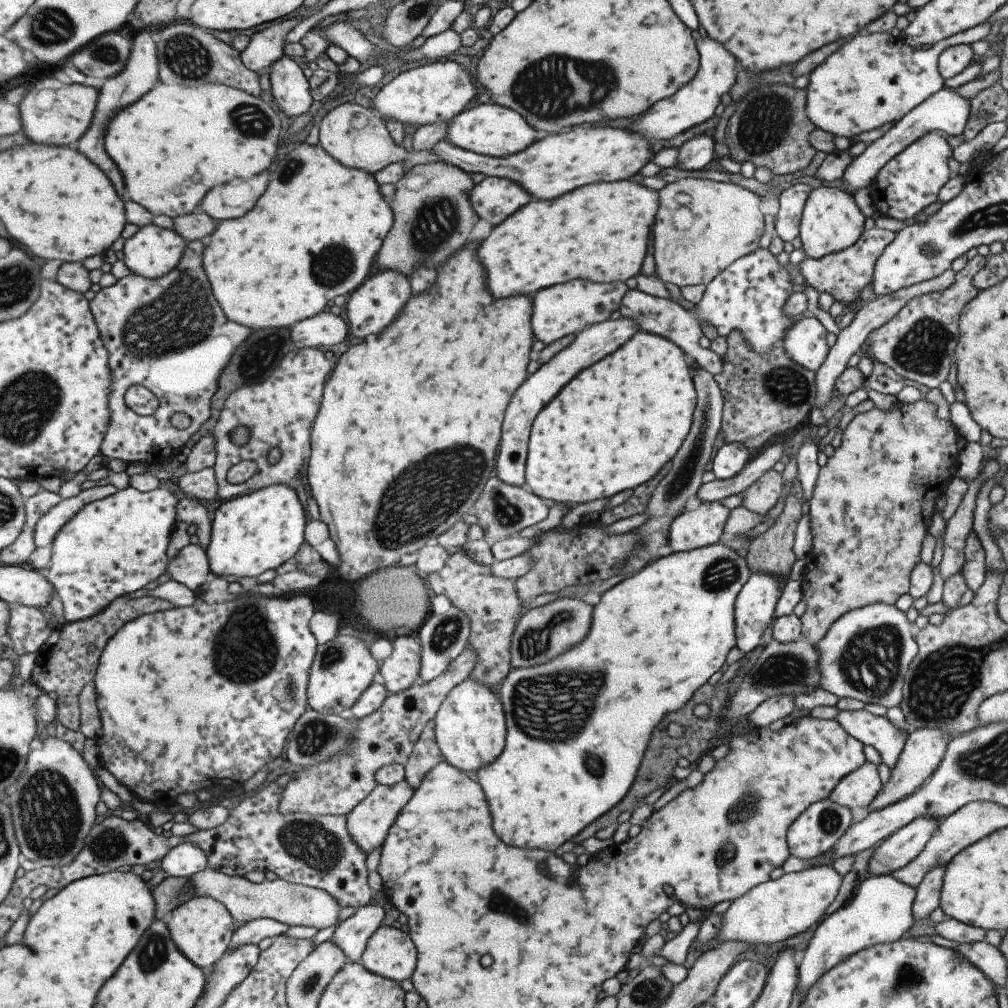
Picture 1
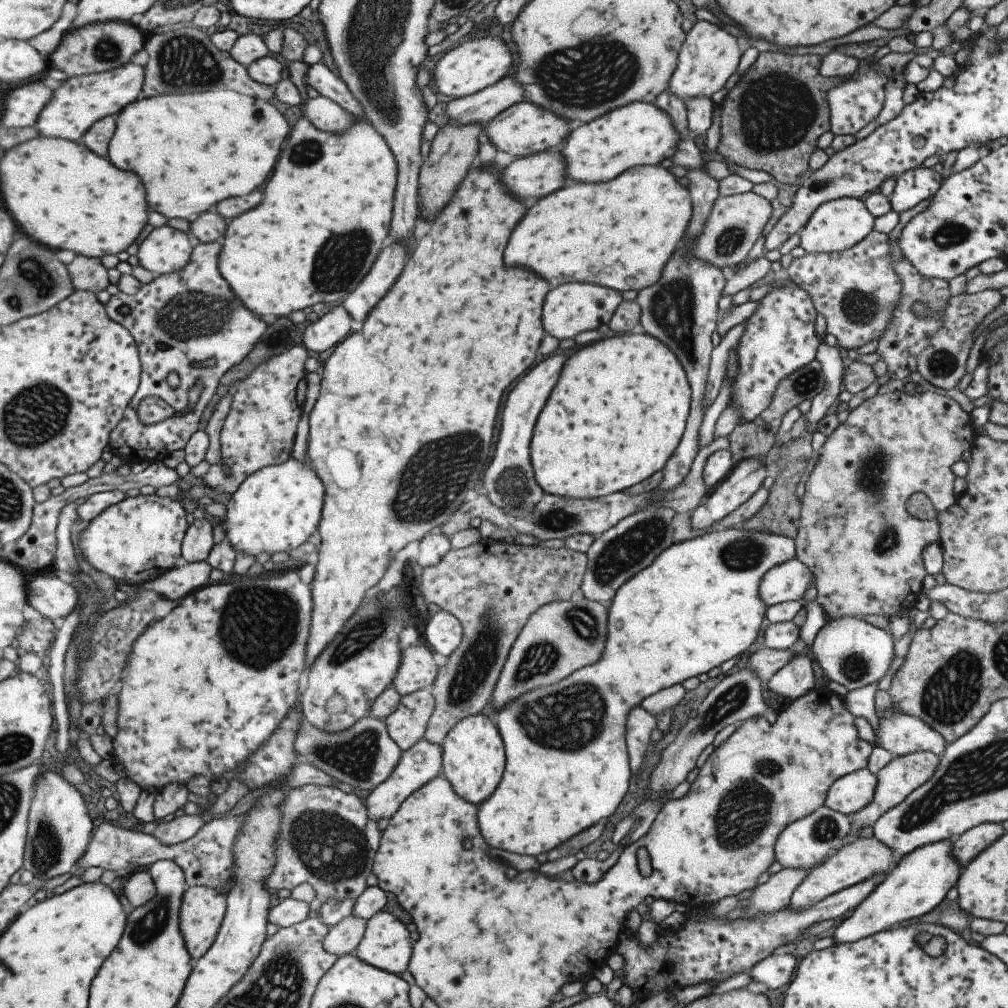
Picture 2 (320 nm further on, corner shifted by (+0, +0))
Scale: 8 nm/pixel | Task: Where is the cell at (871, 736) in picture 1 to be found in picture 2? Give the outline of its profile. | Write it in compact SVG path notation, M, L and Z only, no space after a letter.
M888 691L874 692L874 710L878 716L877 736L881 748L893 757L917 751L941 756L946 742L929 725L918 718L897 713L890 704Z

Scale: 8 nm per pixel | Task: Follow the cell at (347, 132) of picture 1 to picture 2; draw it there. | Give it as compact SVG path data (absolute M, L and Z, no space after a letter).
M323 95L307 99L299 106L302 118L323 132L338 133L357 121L355 116L345 112L338 104Z

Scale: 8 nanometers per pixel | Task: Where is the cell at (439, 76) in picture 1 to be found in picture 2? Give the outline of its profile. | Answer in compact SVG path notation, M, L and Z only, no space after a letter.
M484 35L473 38L451 48L439 58L430 72L430 84L434 91L439 91L451 98L458 99L473 94L507 76L509 67L512 66L511 53L512 50L499 37Z

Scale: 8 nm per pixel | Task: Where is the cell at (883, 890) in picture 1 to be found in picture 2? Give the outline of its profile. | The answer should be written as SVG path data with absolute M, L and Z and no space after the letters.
M945 839L936 843L929 843L907 854L904 854L895 867L879 878L879 882L871 889L871 892L854 908L840 924L835 928L832 938L834 944L850 943L873 933L890 929L891 926L896 926L899 922L907 922L911 918L919 918L932 908L935 908L947 894L947 890L955 886L955 882L960 875L962 868L956 861L956 858L951 852L952 840Z

